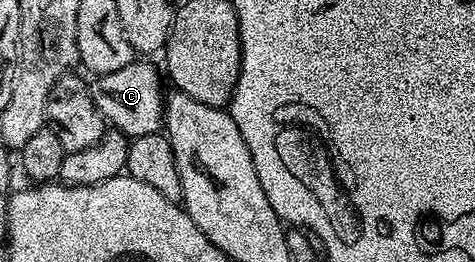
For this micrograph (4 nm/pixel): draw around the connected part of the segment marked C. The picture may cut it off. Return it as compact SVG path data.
M134 62L123 66L123 70L92 77L89 93L106 125L130 138L162 131L165 123L166 93L161 92L163 76L160 71L158 72L149 64Z

